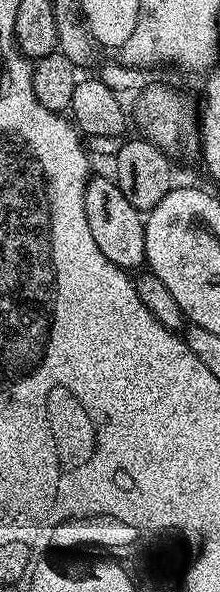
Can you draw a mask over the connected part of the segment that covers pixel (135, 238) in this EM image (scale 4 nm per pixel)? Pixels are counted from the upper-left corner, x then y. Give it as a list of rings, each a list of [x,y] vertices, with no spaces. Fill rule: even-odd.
[[[92,176],[85,187],[85,219],[89,219],[89,232],[97,247],[101,247],[101,255],[109,259],[118,269],[135,271],[144,264],[145,251],[145,217],[121,191],[121,187],[110,176]]]

